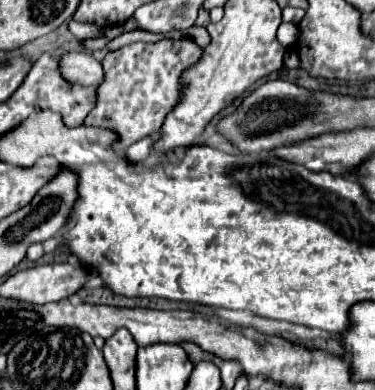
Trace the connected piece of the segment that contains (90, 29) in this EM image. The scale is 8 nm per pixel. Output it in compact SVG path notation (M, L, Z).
M70 20L70 24L68 24L68 28L70 28L70 32L78 38L78 40L86 40L86 38L96 38L96 36L100 36L102 34L102 30L100 28L96 28L96 26L92 26L92 24L82 24L82 22L74 22L74 20Z

